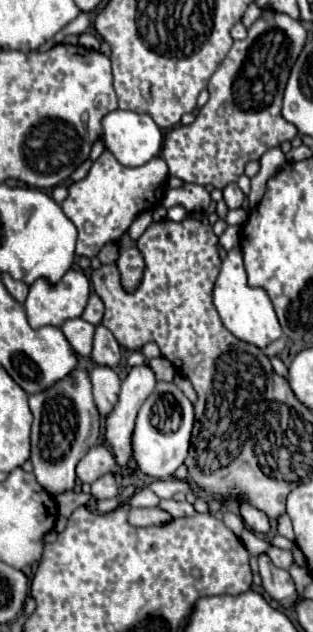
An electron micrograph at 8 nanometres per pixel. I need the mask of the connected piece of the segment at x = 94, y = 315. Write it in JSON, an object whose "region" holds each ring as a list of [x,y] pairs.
{"region":[[[92,292],[90,294],[90,300],[88,300],[88,306],[86,306],[84,314],[82,314],[82,318],[86,322],[90,322],[90,324],[100,324],[102,316],[104,316],[104,302],[100,300],[100,296],[96,292]]]}

